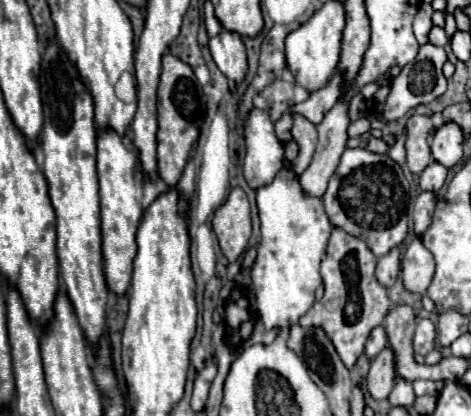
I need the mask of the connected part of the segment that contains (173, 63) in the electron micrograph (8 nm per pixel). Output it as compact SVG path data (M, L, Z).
M166 52L162 58L162 74L158 84L158 174L174 188L184 172L190 150L196 144L202 124L206 118L206 108L202 102L202 88L192 72L192 68Z

